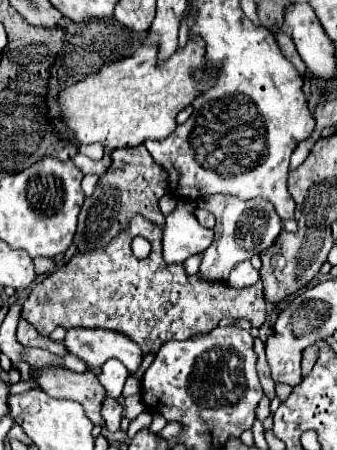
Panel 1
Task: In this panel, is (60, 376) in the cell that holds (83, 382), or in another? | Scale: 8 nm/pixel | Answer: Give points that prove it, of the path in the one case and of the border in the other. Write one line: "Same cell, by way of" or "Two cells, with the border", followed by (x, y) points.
Same cell, by way of (72, 378)

